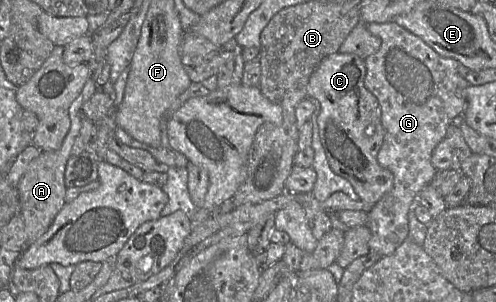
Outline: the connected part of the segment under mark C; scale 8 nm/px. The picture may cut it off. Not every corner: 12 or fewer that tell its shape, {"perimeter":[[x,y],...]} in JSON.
{"perimeter":[[339,51],[312,73],[332,171],[375,205],[394,185],[365,60]]}

